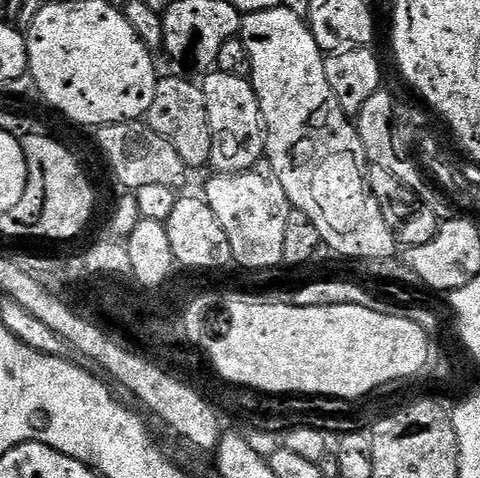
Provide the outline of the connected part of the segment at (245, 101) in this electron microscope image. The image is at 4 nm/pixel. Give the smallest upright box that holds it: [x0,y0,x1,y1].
[202,70,266,173]

